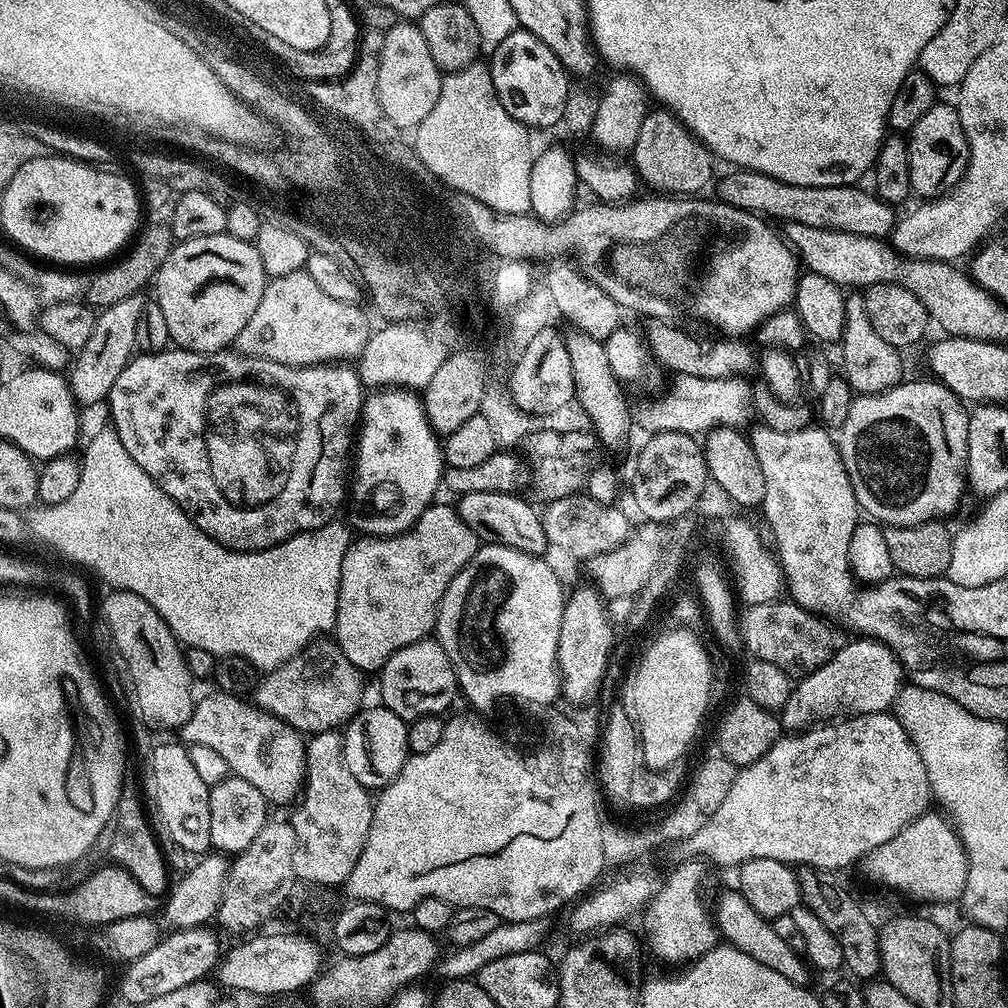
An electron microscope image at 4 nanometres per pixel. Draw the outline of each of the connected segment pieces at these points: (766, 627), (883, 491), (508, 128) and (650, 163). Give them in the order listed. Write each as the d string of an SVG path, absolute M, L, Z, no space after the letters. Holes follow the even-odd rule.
M795 602L784 603L750 604L743 609L745 612L739 614L738 623L744 647L749 657L770 662L788 676L809 676L832 657L832 632L824 621L827 619Z
M935 379L928 380L908 380L896 384L892 388L887 388L885 392L875 392L872 396L863 394L857 395L850 406L850 414L846 414L846 422L838 430L838 447L840 457L846 466L846 474L850 478L850 486L854 486L856 501L860 503L861 509L868 512L873 521L884 526L901 524L910 526L911 524L921 524L927 520L947 517L947 512L952 512L960 504L960 495L966 492L966 469L968 467L968 418L969 409L960 399L947 388L945 384L937 382Z
M477 62L457 72L449 72L441 79L434 110L430 110L430 114L426 114L426 118L422 118L422 122L414 130L414 149L423 167L428 172L432 171L444 183L441 185L466 193L501 216L523 216L532 210L530 170L534 151L532 152L532 140L528 135L529 129L518 123L506 110L506 106L502 106L494 90L491 67L487 63Z
M663 106L653 107L642 122L638 142L630 149L630 162L641 181L658 188L662 194L688 196L700 194L712 180L717 161L712 151L676 117L676 113ZM716 163L716 164L715 164Z

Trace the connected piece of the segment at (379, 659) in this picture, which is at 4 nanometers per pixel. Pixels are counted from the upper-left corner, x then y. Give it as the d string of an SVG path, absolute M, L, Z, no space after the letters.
M433 502L428 505L425 512L412 523L412 527L405 532L400 532L397 536L365 536L353 539L352 545L346 550L346 558L342 558L342 582L338 590L338 610L336 611L336 626L334 629L334 643L336 647L350 658L353 666L360 669L361 673L375 673L383 668L384 663L398 650L410 646L414 642L425 639L436 627L436 611L440 609L440 600L444 597L444 591L450 586L452 579L463 570L474 558L474 554L482 547L482 541L462 522L459 511L448 504Z

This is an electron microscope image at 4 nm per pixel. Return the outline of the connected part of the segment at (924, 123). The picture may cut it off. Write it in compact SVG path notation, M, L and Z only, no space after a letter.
M943 102L932 105L922 118L918 118L918 126L907 133L906 141L909 154L909 176L911 191L920 198L935 198L952 191L964 177L968 169L968 139L962 130L959 111Z

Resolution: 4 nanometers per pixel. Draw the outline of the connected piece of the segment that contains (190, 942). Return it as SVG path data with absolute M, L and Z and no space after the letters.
M201 926L169 931L165 940L157 939L153 943L150 954L142 954L142 958L127 965L123 969L124 977L120 980L120 992L129 1000L129 1005L150 1002L150 998L158 998L158 994L170 994L170 990L178 990L178 986L205 979L209 975L207 972L217 967L222 956L220 944L210 929Z

